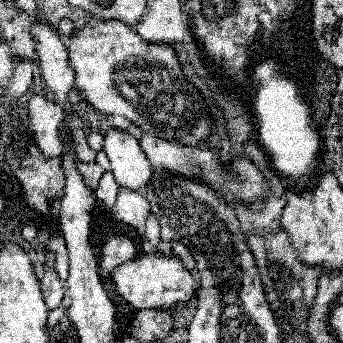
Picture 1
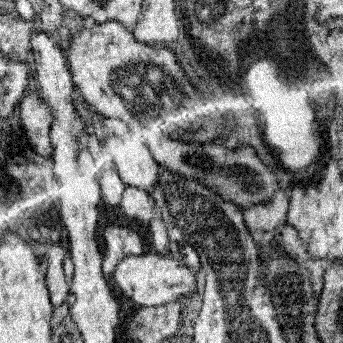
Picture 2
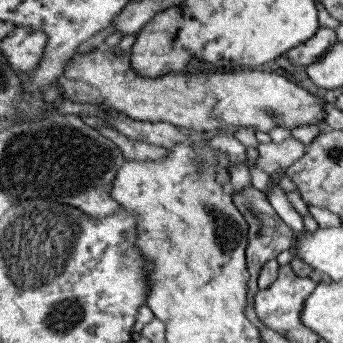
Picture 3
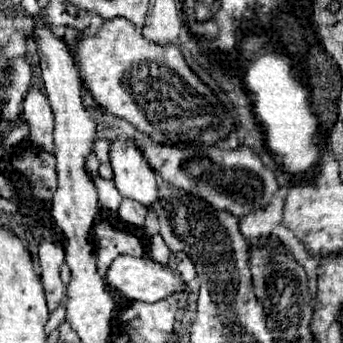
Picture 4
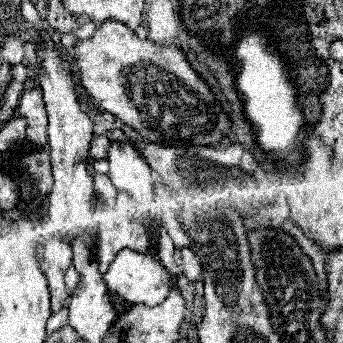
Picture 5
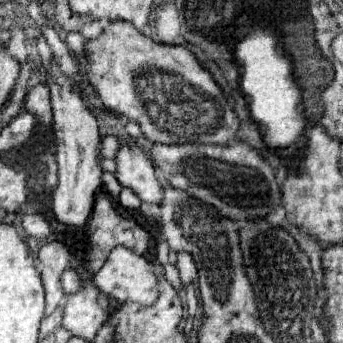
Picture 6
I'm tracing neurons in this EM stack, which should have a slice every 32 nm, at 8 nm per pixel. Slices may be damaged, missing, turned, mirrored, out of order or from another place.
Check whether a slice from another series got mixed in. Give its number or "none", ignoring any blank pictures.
3

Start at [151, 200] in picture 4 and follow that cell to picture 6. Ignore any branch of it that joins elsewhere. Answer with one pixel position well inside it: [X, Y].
[134, 170]

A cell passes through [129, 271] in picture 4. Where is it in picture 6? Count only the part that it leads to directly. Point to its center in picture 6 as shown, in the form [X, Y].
[127, 276]

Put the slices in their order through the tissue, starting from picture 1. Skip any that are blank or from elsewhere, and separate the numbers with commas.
1, 2, 4, 5, 6

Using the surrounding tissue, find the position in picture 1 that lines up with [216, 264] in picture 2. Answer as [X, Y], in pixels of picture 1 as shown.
[211, 266]

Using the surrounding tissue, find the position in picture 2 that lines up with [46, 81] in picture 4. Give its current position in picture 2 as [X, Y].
[42, 84]

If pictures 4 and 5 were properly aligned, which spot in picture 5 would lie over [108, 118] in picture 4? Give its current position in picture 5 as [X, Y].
[102, 116]

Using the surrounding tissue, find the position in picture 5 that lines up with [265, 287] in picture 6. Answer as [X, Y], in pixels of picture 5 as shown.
[270, 286]

